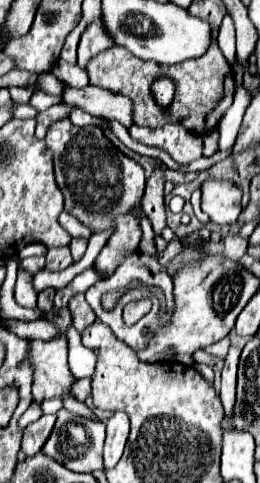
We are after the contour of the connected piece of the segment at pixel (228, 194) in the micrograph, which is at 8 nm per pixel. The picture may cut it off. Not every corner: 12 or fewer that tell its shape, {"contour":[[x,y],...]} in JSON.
{"contour":[[206,179],[202,211],[210,221],[238,219],[242,191],[224,179]]}

